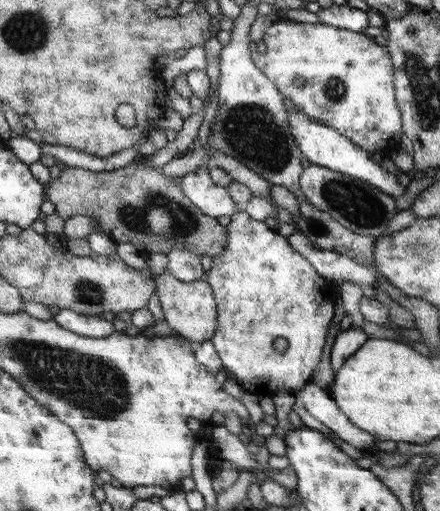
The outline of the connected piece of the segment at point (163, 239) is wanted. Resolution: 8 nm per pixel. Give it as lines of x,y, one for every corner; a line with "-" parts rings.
138,162
122,169
101,172
66,166
58,178
51,178
47,183
46,200
54,204
58,217
65,220
75,215
86,215
94,231
109,235
117,244
133,243
147,255
150,253
168,254
174,248
186,248
200,257
209,255
213,259
225,250
225,243
228,242
224,226
220,225
216,218
198,210
172,178
158,169
146,167

